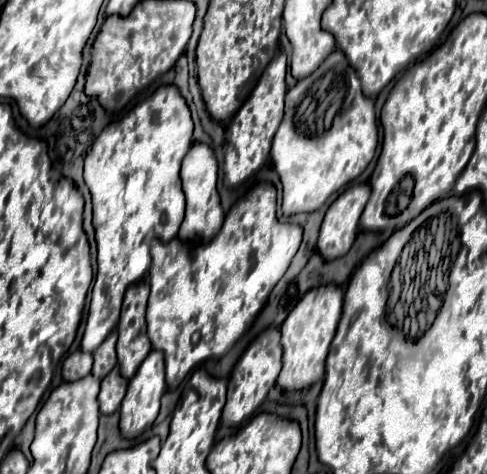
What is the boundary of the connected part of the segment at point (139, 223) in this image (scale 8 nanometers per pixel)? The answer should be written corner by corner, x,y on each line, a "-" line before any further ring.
176,85
158,87
148,99
104,127
88,157
84,181
92,193
98,243
98,273
80,347
94,351
116,327
124,291
150,267
150,241
172,239
184,219
180,163
192,145
194,123
186,99

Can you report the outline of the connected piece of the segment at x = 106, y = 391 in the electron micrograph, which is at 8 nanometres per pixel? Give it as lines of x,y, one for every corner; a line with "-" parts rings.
112,369
112,373
108,373
108,377
104,377
100,393
98,393
100,413
104,413
104,415
114,413
120,407
120,401
124,399
126,387
128,387
128,379
124,379
118,369

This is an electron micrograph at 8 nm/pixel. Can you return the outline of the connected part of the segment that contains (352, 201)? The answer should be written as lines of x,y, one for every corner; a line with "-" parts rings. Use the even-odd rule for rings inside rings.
360,183
340,193
328,207
318,237
318,251
324,259
336,259
348,253
356,239
358,219
368,197
370,187
366,183

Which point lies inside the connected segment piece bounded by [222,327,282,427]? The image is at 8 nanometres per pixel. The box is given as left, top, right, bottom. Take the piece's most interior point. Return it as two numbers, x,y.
254,375

